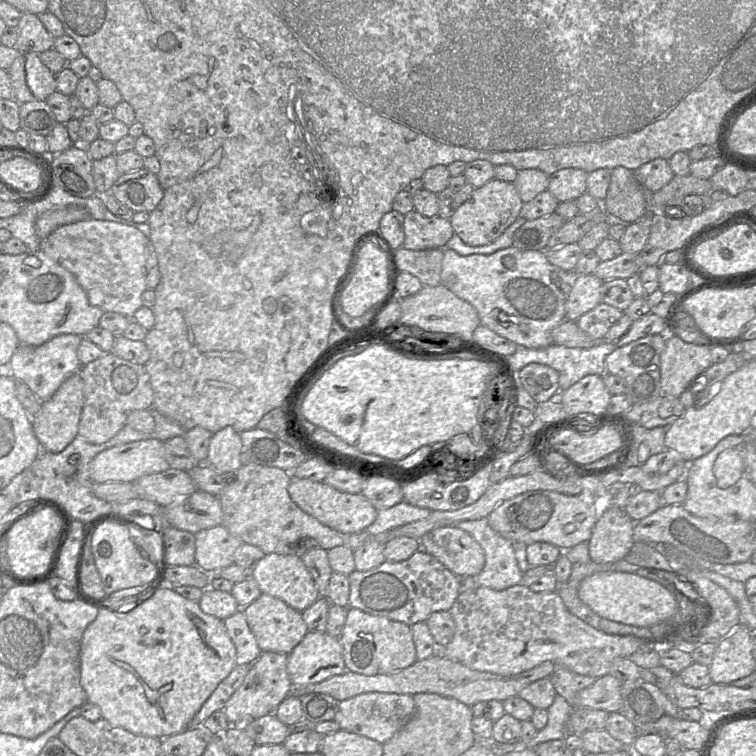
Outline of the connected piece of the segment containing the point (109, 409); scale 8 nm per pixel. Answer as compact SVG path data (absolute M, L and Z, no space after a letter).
M105 353L83 365L79 371L83 381L84 405L78 424L78 435L92 444L102 444L115 436L133 410L152 409L154 392L144 365Z

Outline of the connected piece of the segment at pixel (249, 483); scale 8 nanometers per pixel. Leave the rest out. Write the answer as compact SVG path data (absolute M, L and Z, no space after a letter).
M248 463L218 495L223 511L222 524L242 543L260 548L265 554L276 553L301 557L309 547L328 551L345 544L346 537L301 510L290 498L291 473L278 467Z

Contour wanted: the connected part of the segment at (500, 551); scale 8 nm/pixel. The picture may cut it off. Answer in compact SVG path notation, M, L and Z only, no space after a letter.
M487 517L460 521L451 526L469 533L484 550L485 565L476 576L478 586L501 591L521 584L523 572L516 560L515 544L493 530Z

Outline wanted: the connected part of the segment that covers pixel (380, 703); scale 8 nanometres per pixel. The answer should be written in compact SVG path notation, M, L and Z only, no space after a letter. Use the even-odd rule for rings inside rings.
M370 692L340 701L334 721L341 730L367 737L383 745L409 722L414 712L413 695Z

